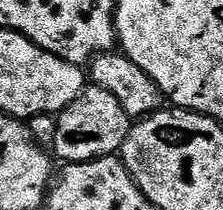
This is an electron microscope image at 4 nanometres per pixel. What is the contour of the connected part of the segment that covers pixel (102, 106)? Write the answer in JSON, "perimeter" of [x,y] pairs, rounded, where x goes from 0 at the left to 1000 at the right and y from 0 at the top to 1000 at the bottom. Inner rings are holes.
{"perimeter":[[[426,405],[381,410],[377,438],[247,552],[247,576],[251,648],[233,657],[229,695],[251,700],[247,752],[287,757],[291,781],[381,776],[520,738],[552,705],[583,600],[565,519],[547,519],[547,500],[529,500],[520,467],[475,443],[475,424]]]}

